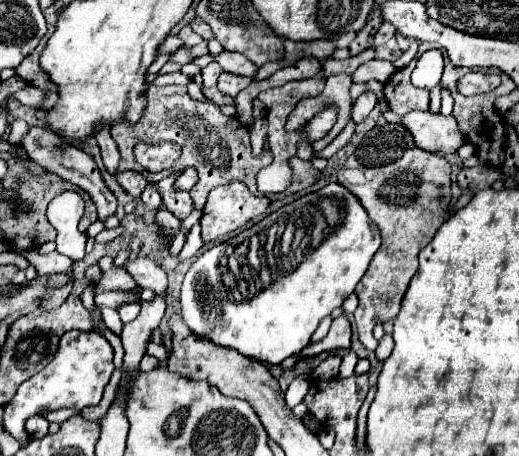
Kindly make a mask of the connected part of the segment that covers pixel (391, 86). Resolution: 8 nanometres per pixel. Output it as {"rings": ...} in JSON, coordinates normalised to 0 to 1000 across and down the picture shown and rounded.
{"rings":[[[825,92],[809,96],[798,129],[773,154],[765,154],[740,184],[740,211],[751,228],[751,241],[767,254],[778,254],[794,241],[825,241],[829,228],[829,206],[825,197],[798,193],[790,180],[790,162],[800,149],[800,138],[813,121],[813,114],[827,110],[832,99]]]}

